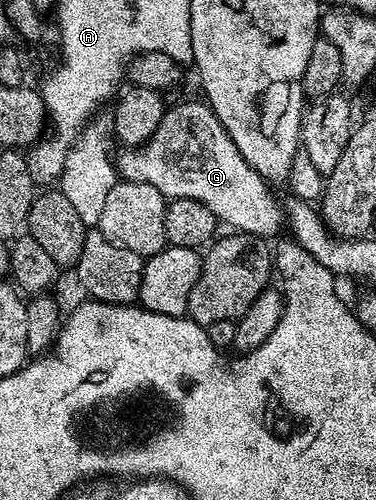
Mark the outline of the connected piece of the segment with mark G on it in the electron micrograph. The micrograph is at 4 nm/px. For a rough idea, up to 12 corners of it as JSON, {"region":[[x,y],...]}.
{"region":[[203,99],[114,161],[221,225],[281,235],[269,181]]}

